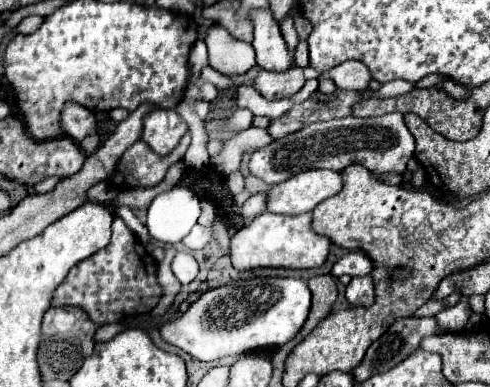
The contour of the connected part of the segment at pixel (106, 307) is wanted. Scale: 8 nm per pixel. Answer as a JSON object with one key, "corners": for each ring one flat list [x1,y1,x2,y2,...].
{"corners":[[115,216,109,246,73,266,71,274,67,274,67,278,53,292,51,306,77,306,85,310,97,326,105,326,119,324,135,314,149,314,161,296,163,288,157,282,155,262,137,242,137,236,127,228,127,224]]}

